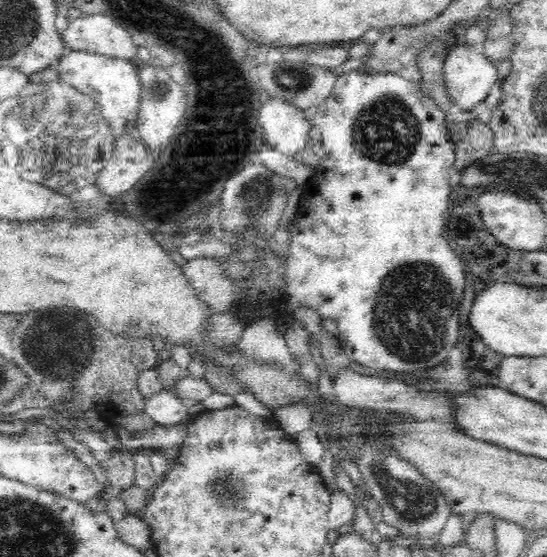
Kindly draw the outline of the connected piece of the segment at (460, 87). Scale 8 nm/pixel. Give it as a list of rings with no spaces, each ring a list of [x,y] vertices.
[[[456,45],[444,63],[444,83],[455,109],[462,111],[478,110],[482,107],[484,99],[493,93],[498,83],[498,73],[495,62],[491,62],[481,50],[467,45]]]

